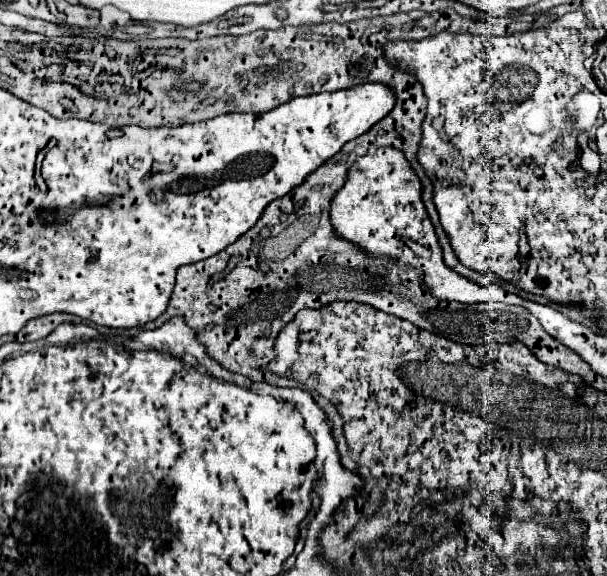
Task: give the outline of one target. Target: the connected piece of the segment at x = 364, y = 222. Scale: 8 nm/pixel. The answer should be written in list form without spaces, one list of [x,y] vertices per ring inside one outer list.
[[[379,148],[373,156],[361,156],[349,172],[349,182],[337,192],[331,204],[331,224],[335,232],[369,254],[405,260],[423,270],[425,286],[441,300],[463,302],[455,296],[455,270],[445,266],[443,252],[421,200],[421,180],[413,172],[405,154],[397,148]]]

